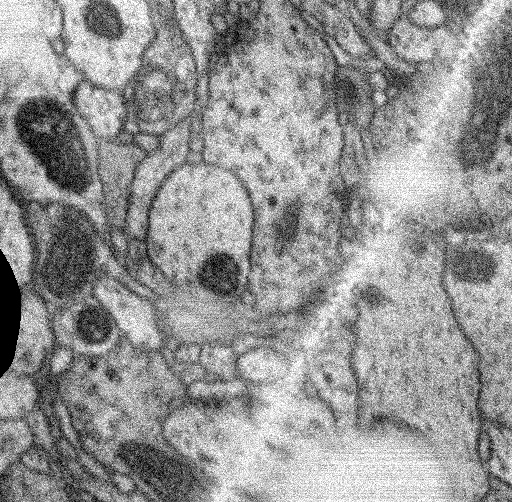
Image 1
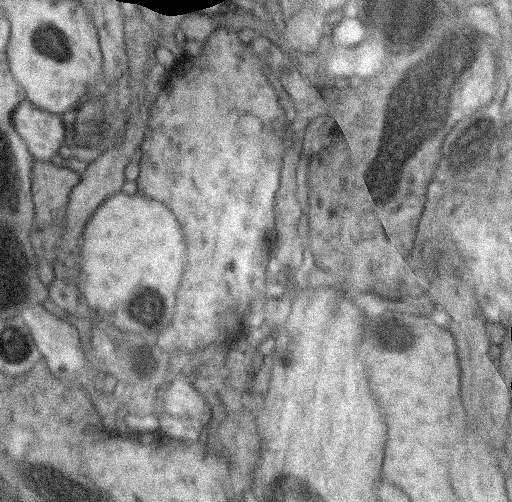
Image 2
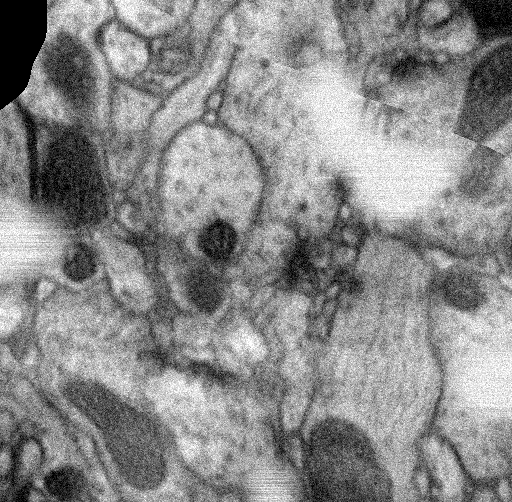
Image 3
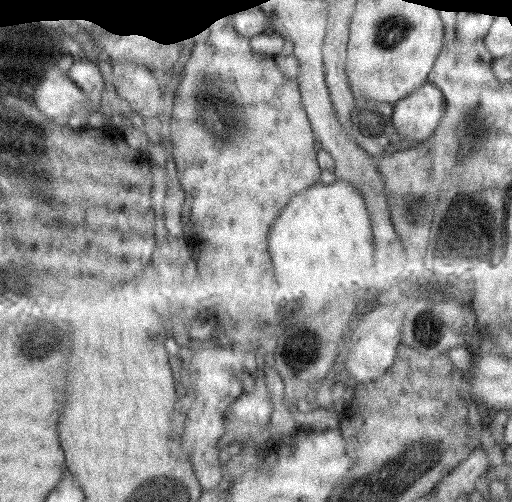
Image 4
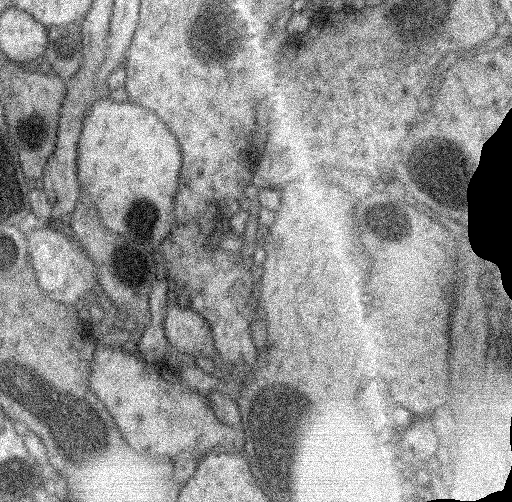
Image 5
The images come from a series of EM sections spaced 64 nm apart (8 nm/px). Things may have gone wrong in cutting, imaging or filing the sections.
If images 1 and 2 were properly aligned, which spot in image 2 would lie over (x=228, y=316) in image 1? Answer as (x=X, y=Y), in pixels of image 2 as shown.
(x=148, y=348)

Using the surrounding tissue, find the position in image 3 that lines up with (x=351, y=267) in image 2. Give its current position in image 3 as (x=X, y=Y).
(x=422, y=220)

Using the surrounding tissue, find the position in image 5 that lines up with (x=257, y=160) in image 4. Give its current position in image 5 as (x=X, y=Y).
(x=185, y=75)

